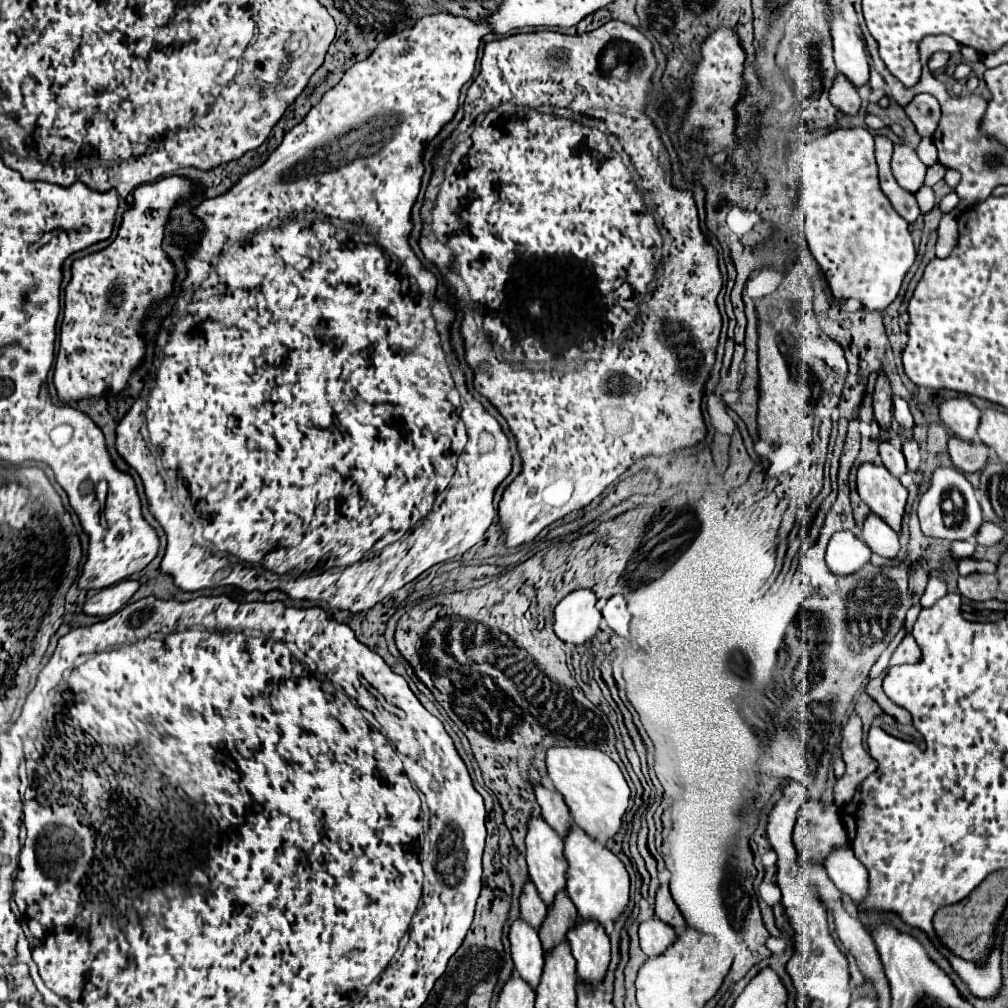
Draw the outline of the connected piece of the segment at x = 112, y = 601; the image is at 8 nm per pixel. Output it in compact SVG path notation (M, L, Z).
M123 580L111 588L105 588L105 590L97 592L95 596L85 600L83 614L87 614L87 616L111 616L127 604L127 600L137 592L137 588L139 588L139 582L133 582L133 580Z

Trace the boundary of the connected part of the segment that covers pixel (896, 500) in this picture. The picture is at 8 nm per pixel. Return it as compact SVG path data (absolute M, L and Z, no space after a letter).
M861 464L857 470L857 490L873 514L887 522L895 532L901 530L907 488L893 478L883 464Z

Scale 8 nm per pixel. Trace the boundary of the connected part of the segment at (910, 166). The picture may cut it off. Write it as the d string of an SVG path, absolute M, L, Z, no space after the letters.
M897 142L891 166L893 166L893 174L895 174L897 184L905 192L915 196L919 192L919 188L923 186L925 170L927 170L927 166L919 160L915 150L905 146L905 144L901 144L901 142Z

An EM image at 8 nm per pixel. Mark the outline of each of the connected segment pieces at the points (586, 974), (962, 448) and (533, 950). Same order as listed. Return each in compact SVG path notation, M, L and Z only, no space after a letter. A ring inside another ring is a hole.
M579 920L567 934L573 958L577 960L577 976L583 982L601 984L609 966L609 938L601 924Z
M959 438L949 440L949 456L953 466L961 472L977 472L987 464L989 450L983 442L963 442Z
M517 918L509 930L509 942L517 972L531 984L531 988L537 988L543 974L543 948L537 930L533 930L523 918Z

